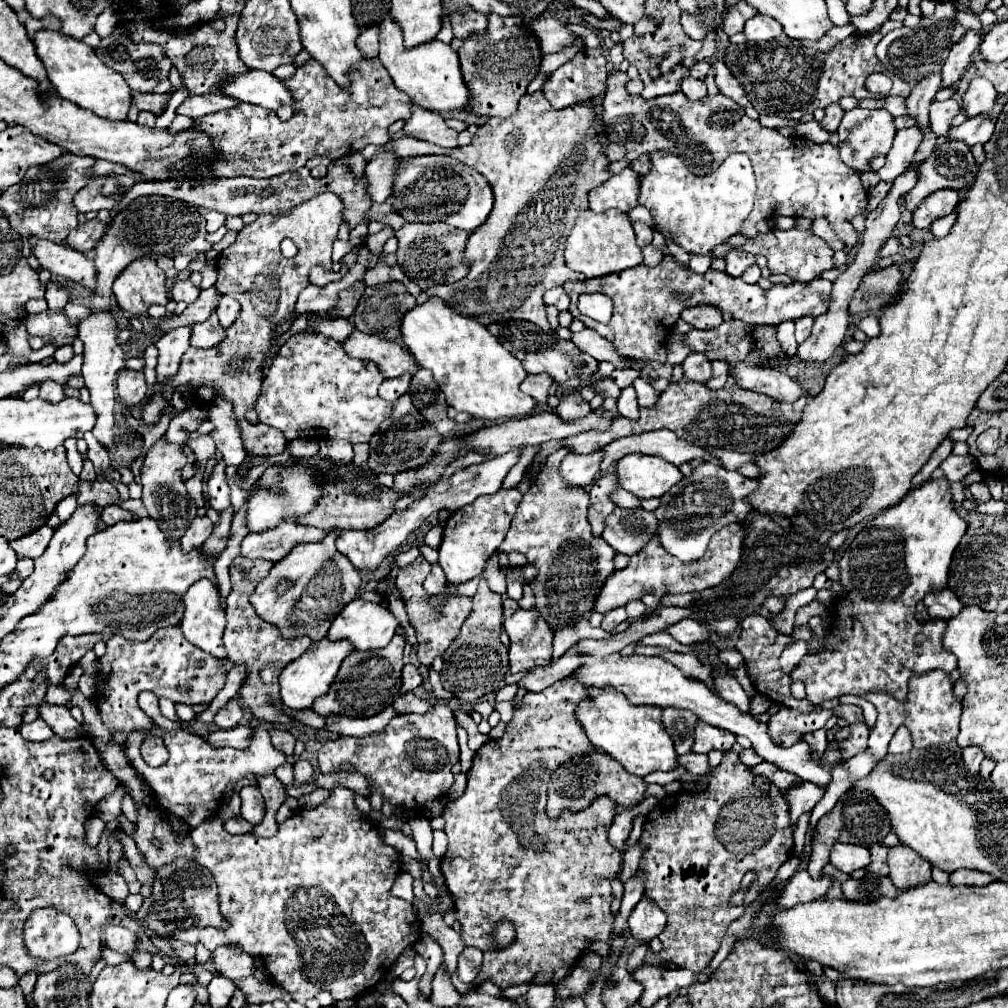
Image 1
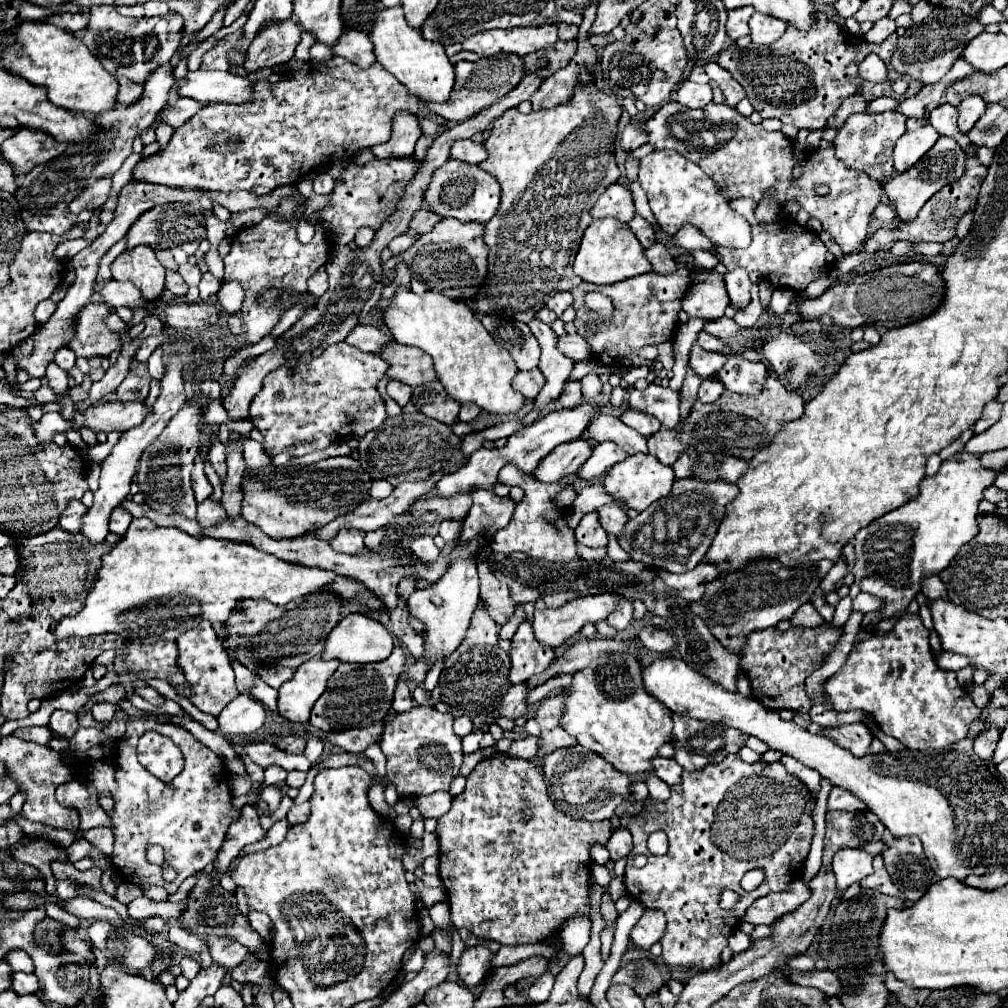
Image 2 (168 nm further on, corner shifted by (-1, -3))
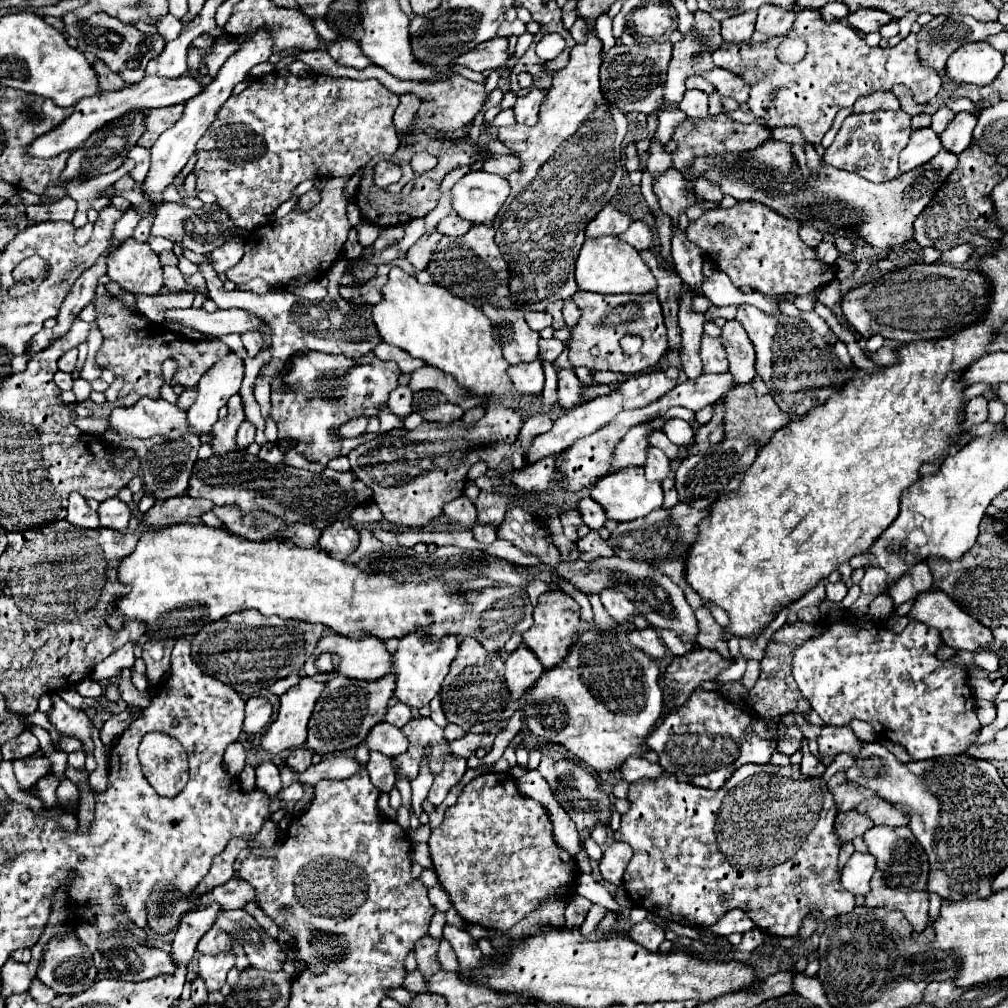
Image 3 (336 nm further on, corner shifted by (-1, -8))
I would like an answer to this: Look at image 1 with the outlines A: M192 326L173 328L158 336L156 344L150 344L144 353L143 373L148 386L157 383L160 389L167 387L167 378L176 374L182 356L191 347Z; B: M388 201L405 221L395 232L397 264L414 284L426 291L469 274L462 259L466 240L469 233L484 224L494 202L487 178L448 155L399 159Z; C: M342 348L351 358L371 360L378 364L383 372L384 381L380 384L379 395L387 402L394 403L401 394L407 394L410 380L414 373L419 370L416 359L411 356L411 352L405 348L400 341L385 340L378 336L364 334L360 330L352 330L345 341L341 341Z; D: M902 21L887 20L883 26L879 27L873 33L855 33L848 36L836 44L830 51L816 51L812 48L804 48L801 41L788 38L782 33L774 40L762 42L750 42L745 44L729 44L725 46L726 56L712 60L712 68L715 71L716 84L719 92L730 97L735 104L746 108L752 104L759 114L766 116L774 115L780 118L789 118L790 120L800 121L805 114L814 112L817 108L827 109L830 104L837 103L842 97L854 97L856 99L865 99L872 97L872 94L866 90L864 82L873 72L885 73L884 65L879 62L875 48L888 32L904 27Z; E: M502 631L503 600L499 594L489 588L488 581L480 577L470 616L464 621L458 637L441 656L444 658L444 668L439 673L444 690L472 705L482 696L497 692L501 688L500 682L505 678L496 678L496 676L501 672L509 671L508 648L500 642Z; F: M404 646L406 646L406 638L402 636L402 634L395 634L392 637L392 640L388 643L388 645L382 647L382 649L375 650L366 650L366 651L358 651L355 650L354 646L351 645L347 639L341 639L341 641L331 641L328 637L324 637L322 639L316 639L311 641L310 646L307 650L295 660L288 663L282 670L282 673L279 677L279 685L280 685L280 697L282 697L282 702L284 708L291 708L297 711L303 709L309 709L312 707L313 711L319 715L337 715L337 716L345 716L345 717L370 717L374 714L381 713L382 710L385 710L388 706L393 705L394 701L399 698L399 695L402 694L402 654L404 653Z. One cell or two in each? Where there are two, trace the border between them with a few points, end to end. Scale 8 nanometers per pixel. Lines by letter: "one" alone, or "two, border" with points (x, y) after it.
A: two, border (155, 344), (158, 351), (155, 366), (157, 382)
B: two, border (405, 223), (444, 221), (447, 224), (469, 232)
C: two, border (412, 375), (405, 372), (384, 379)
D: two, border (722, 57), (722, 61), (751, 103)
E: one
F: two, border (355, 651), (352, 651), (341, 662), (329, 688), (313, 702), (312, 706)

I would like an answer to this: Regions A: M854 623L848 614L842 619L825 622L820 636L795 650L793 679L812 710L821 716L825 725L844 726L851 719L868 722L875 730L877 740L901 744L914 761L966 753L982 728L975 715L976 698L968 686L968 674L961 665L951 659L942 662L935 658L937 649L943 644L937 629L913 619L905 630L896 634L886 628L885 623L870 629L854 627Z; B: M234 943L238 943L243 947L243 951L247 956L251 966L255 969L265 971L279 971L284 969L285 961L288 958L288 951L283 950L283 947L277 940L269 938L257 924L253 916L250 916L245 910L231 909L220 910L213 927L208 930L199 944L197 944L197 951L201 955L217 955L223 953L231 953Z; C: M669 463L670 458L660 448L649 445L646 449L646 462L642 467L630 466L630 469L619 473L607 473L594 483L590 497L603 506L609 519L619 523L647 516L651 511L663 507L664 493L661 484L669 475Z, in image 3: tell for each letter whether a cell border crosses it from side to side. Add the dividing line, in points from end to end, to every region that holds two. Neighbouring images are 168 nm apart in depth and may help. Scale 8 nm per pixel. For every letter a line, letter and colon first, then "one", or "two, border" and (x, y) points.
A: one
B: two, border (213, 927), (225, 932), (233, 943)
C: two, border (642, 466), (643, 473), (648, 479), (661, 482)

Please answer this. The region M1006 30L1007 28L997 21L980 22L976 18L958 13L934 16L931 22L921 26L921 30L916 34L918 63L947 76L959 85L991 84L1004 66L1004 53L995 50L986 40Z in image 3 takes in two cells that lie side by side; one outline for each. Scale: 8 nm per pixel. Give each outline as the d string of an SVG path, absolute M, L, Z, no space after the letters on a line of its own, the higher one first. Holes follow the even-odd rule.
M958 13L934 16L931 22L921 26L921 30L916 34L918 63L928 66L931 71L943 74L951 54L954 54L961 46L971 42L986 41L987 38L1006 30L1007 28L997 21L980 22L976 18Z
M987 41L971 42L951 54L943 75L960 84L991 84L1004 66L1004 53Z

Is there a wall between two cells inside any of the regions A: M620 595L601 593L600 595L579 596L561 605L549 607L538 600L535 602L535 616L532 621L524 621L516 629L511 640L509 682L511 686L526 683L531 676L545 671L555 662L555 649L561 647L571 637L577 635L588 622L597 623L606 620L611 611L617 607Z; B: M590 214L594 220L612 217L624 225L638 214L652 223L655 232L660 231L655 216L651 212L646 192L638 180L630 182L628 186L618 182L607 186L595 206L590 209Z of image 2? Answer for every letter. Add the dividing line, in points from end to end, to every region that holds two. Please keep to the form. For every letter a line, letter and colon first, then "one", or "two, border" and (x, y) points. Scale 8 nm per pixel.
A: two, border (532, 623), (534, 636), (543, 645), (554, 649)
B: two, border (628, 186), (627, 188), (632, 195), (636, 213)

